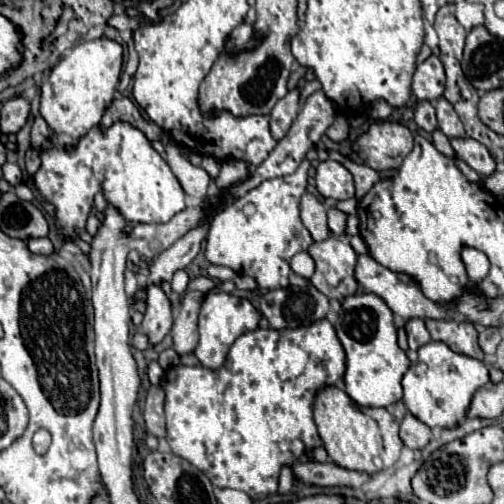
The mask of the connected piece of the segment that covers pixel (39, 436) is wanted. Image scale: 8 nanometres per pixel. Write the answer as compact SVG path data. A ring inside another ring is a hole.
M38 430L34 434L34 450L38 454L44 454L48 450L48 446L50 446L50 432L48 430Z

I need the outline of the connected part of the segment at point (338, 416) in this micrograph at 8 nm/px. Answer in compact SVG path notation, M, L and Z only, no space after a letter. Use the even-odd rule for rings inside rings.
M324 386L314 398L314 422L330 460L342 468L374 474L376 470L390 468L402 450L398 436L398 422L386 408L362 408L342 388Z

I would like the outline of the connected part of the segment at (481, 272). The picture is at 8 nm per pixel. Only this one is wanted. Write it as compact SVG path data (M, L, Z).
M464 248L462 250L462 260L466 264L466 270L468 270L468 276L470 276L472 282L480 282L488 274L490 262L488 262L486 254L482 254L480 250Z

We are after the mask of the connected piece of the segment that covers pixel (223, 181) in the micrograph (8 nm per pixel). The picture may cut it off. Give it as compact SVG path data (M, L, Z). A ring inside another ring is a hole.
M228 160L222 164L218 176L214 178L216 188L226 188L228 184L234 184L236 180L244 178L248 174L248 164L246 162L238 162L238 160Z

